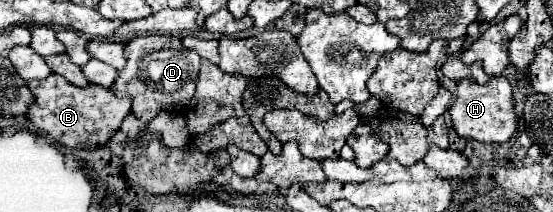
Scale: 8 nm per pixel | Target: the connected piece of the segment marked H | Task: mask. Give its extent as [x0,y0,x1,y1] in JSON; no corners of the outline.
[450,77,518,143]

